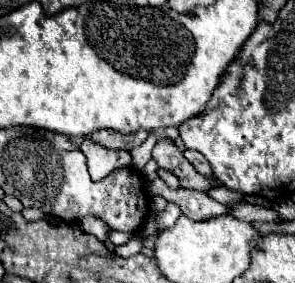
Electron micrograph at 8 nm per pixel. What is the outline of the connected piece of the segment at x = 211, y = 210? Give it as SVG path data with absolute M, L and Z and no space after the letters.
M159 177L150 182L149 191L152 195L164 197L167 202L179 204L183 214L189 216L191 220L207 220L207 218L213 218L213 216L227 212L225 204L219 204L219 202L207 198L205 192L185 188L169 189Z

